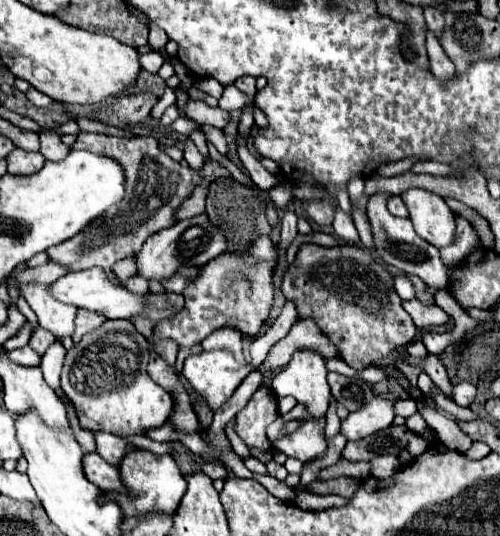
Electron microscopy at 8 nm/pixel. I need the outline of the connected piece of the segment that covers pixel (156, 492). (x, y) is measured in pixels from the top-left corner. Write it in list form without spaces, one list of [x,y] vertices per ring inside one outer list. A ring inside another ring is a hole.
[[[136,451],[136,453],[130,453],[122,459],[118,471],[122,477],[124,491],[108,491],[98,501],[100,503],[116,501],[122,509],[124,519],[134,517],[134,515],[142,515],[142,513],[172,515],[178,509],[180,499],[186,491],[186,481],[170,455],[154,455],[150,451]]]

